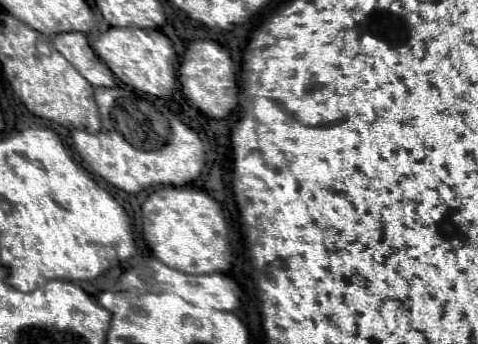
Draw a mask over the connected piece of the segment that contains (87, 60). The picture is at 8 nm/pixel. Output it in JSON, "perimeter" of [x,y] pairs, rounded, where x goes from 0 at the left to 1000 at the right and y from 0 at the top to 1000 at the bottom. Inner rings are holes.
{"perimeter":[[[121,96],[109,125],[197,253],[243,253],[234,206],[192,148],[176,96]]]}

